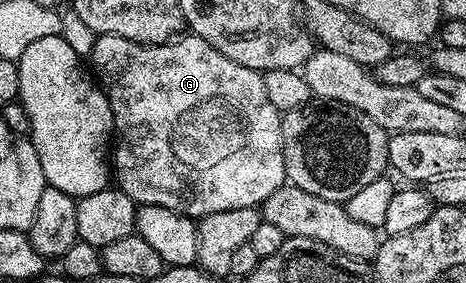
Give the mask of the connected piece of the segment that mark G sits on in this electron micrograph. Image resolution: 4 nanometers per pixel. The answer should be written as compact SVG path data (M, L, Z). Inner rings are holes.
M193 33L183 34L177 39L170 40L169 43L137 43L128 41L128 37L115 35L99 35L93 41L94 48L90 51L90 59L88 55L88 63L92 68L93 78L108 97L108 105L114 118L116 146L112 151L112 171L116 176L118 190L128 193L128 197L132 197L135 204L164 205L164 209L179 211L182 215L201 217L228 209L258 207L287 182L282 148L282 115L276 109L276 105L268 101L268 96L264 93L264 81L259 72L244 65L236 65L236 61L224 57L224 53L220 53Z

